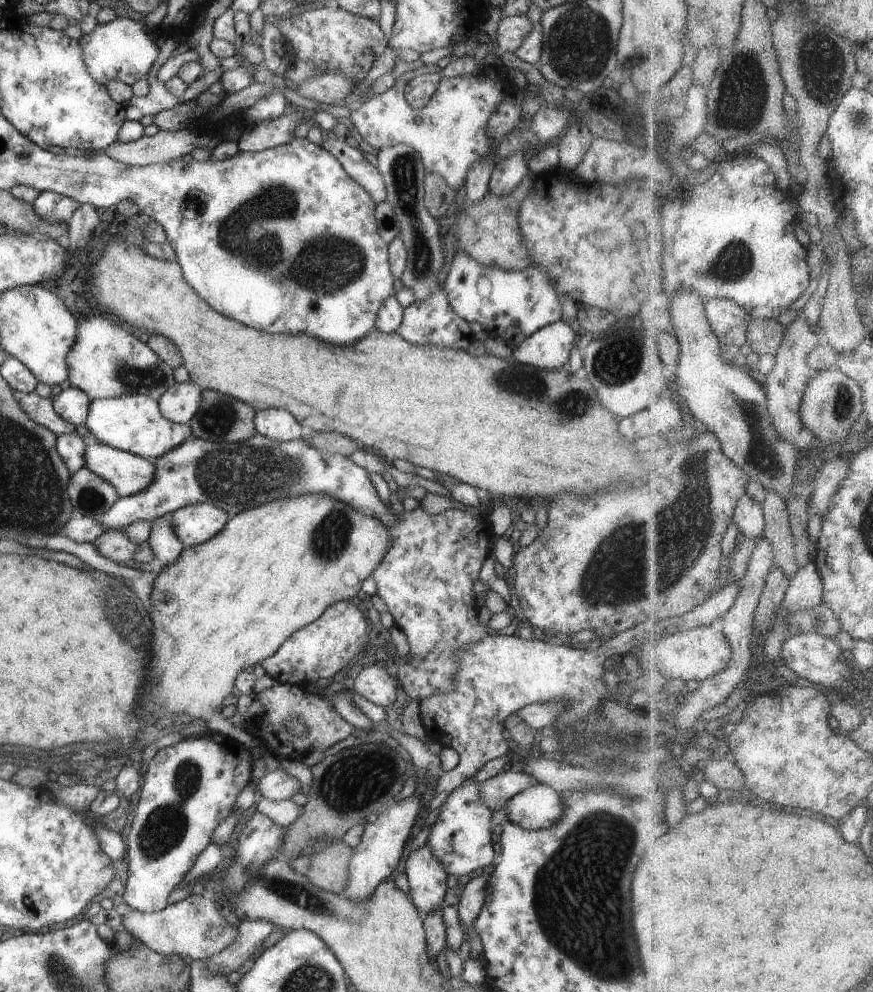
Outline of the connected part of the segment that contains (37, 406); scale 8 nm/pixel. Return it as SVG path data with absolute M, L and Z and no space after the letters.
M14 392L16 403L19 403L21 410L38 425L45 426L53 432L60 435L63 433L75 433L75 425L63 420L53 410L51 400L39 397L37 393L16 393Z

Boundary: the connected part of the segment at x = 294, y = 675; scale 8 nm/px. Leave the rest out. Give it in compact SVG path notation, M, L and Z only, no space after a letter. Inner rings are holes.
M351 599L332 602L313 620L292 632L284 643L267 658L259 661L266 674L274 681L303 686L319 678L330 678L351 658L368 649L368 619Z

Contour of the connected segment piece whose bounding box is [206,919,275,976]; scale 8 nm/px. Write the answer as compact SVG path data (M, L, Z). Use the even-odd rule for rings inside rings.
M265 919L239 922L235 938L223 950L207 957L206 967L212 973L227 976L245 960L252 958L274 927L273 923Z

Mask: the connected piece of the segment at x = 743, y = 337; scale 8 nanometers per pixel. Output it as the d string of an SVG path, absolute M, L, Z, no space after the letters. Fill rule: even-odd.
M716 298L706 302L705 310L721 343L743 346L747 342L752 318L740 304L728 298Z

